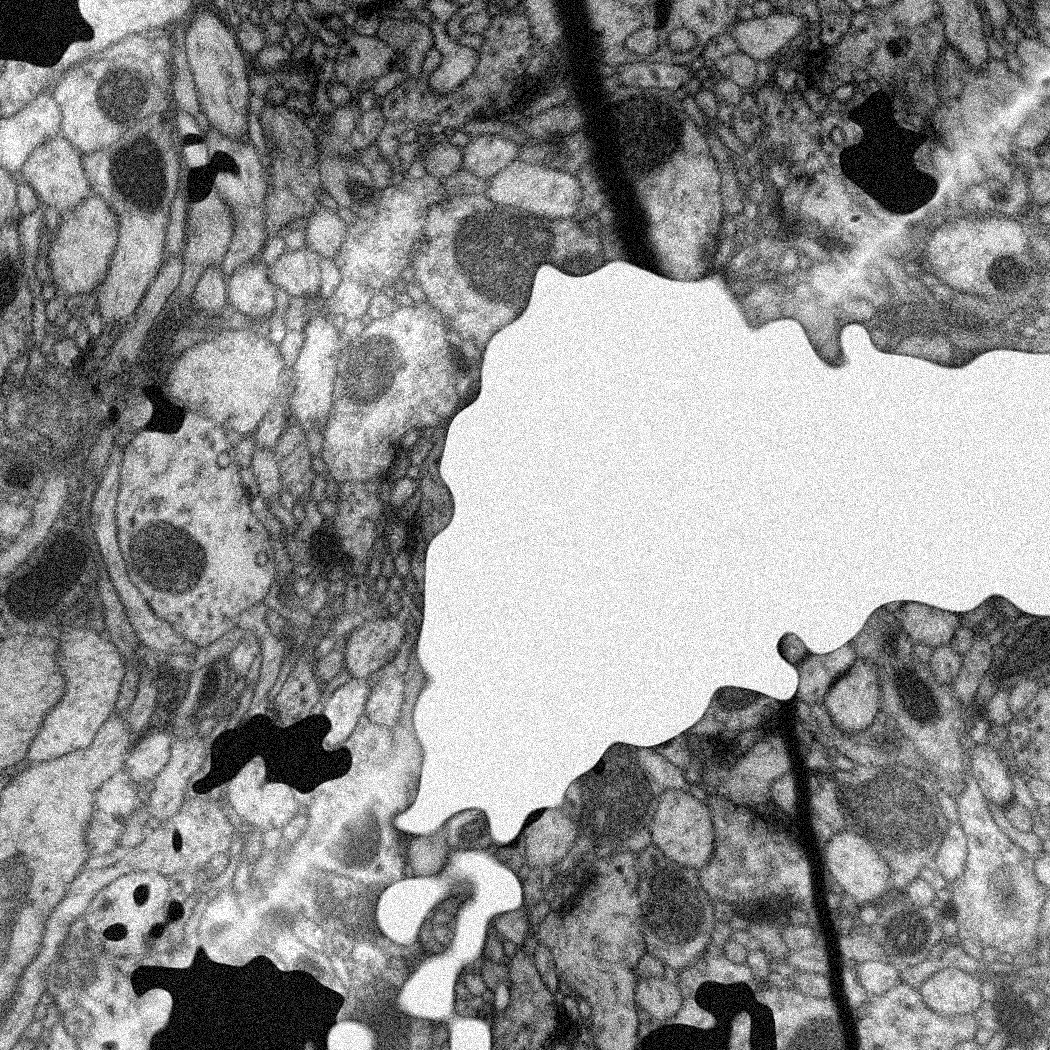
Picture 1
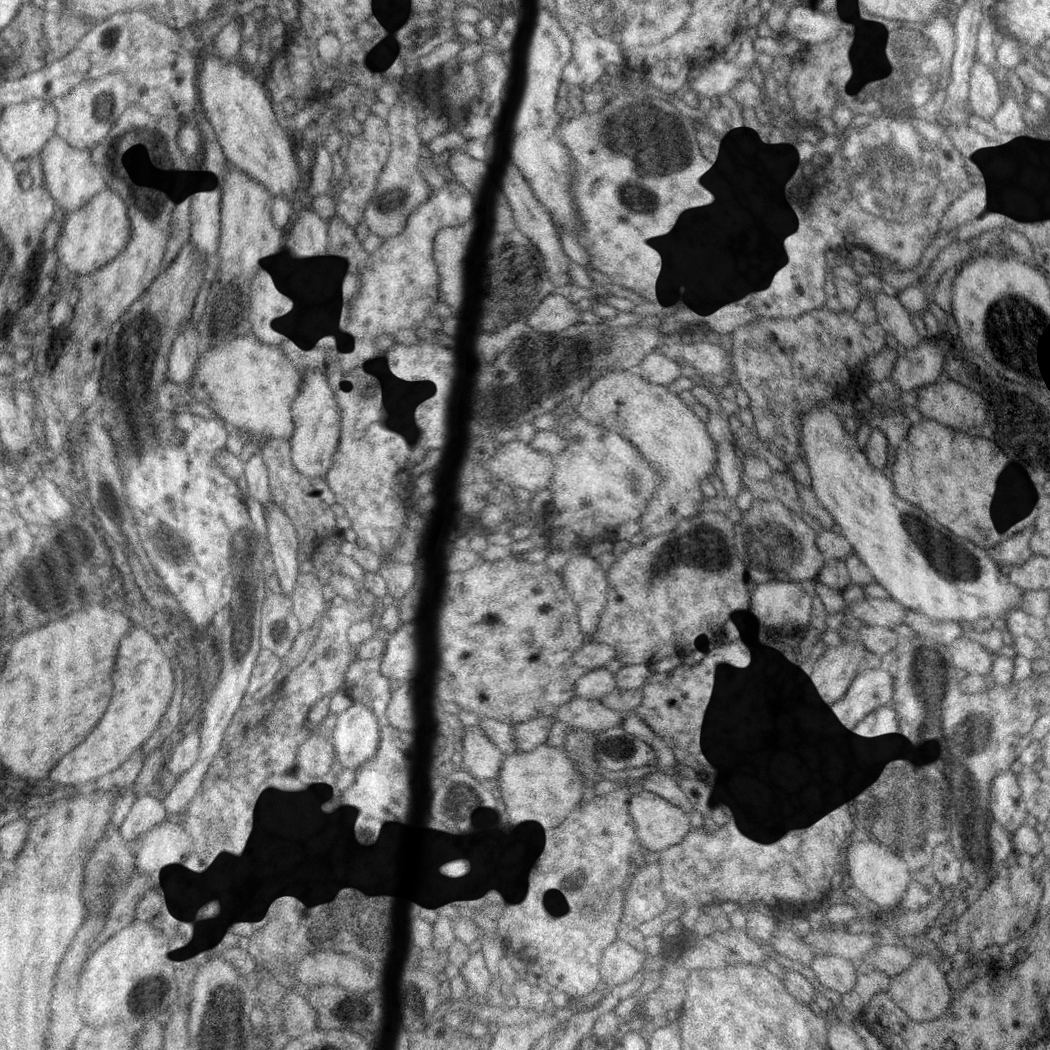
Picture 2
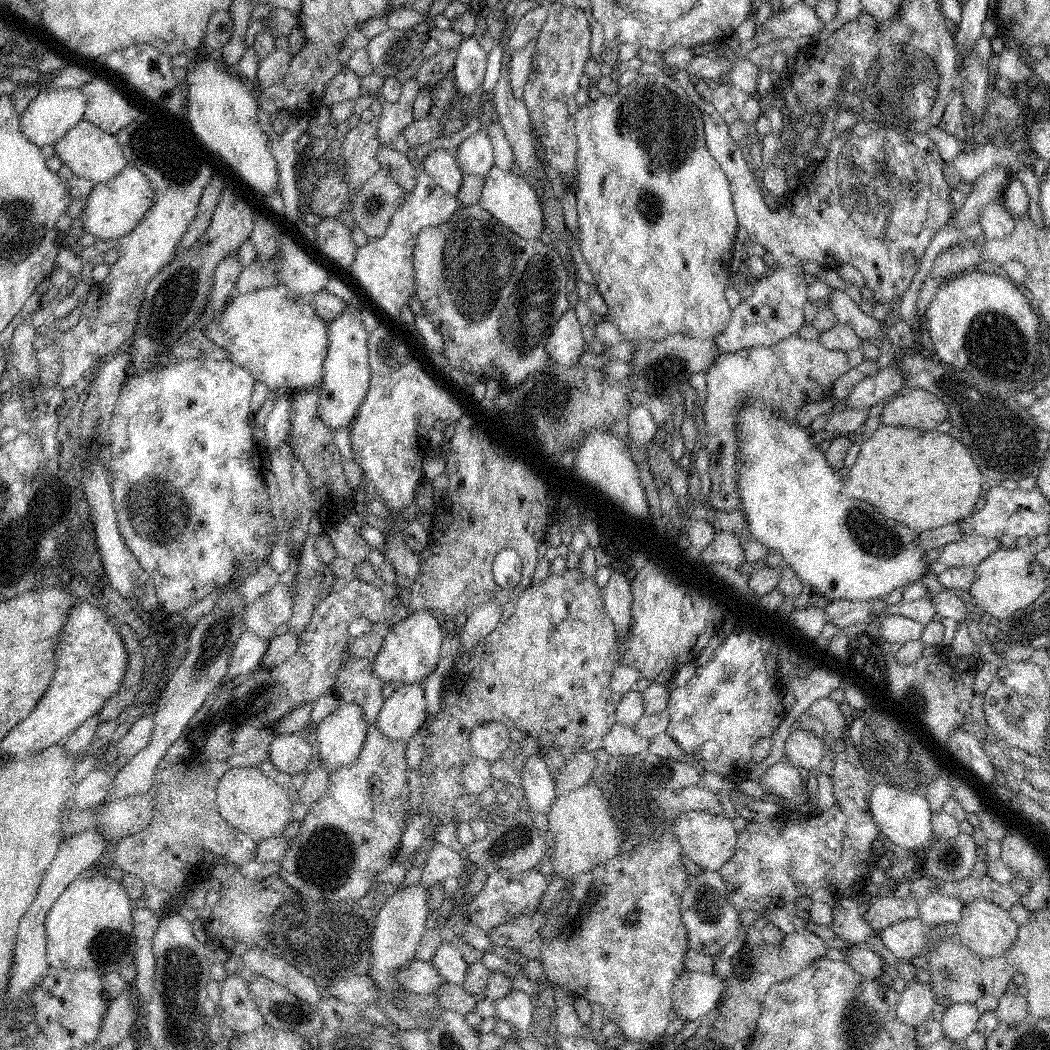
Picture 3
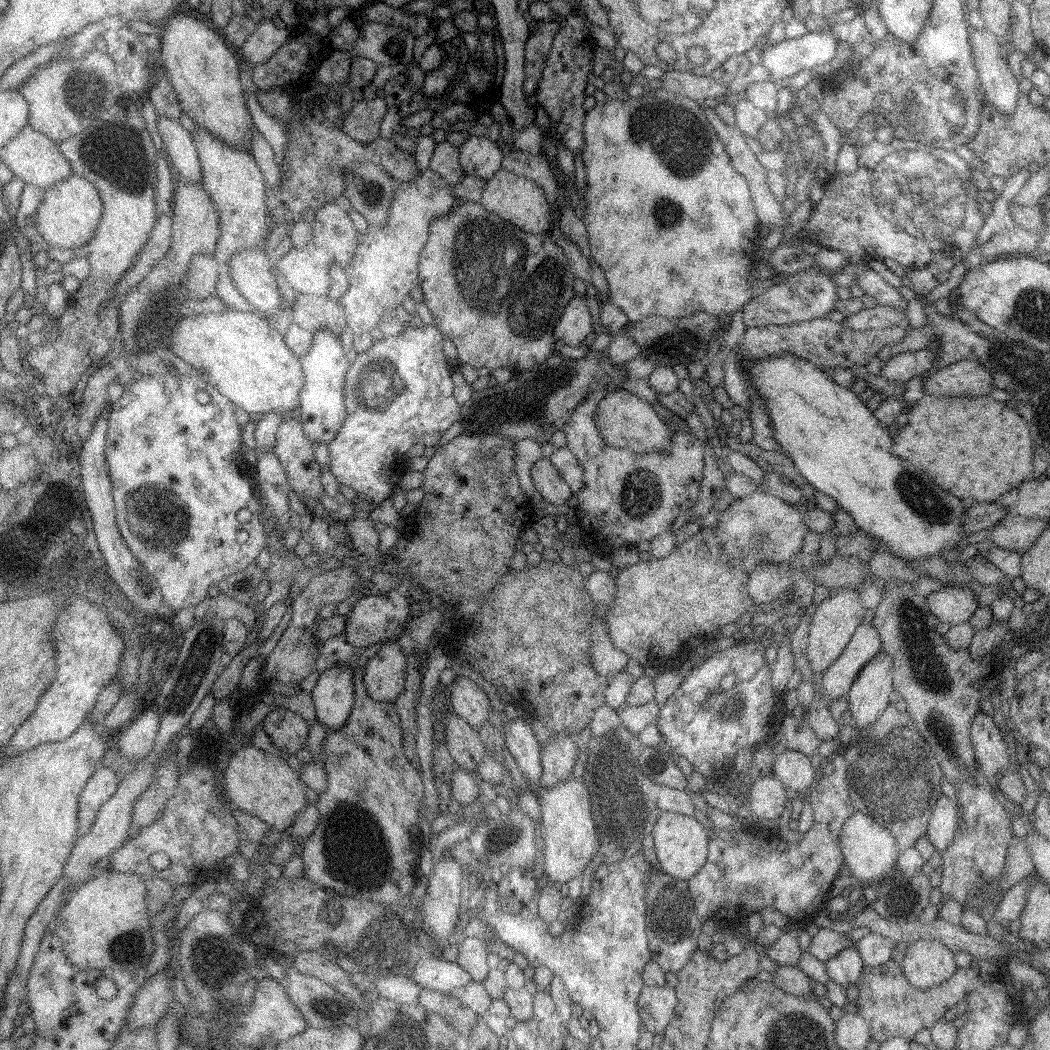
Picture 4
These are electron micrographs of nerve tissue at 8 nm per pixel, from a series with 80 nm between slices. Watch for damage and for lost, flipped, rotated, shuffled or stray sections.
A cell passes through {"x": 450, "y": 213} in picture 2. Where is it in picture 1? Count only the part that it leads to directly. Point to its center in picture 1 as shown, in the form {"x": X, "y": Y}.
{"x": 376, "y": 251}

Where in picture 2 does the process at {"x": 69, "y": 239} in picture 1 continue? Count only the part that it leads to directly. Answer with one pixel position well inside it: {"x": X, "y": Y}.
{"x": 97, "y": 233}

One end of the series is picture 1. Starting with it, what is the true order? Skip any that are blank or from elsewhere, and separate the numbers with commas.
1, 4, 3, 2

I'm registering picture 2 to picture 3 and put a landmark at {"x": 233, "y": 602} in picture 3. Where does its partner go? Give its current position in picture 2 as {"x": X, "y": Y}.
{"x": 248, "y": 622}

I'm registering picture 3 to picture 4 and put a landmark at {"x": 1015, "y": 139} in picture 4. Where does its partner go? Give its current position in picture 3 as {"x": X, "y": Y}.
{"x": 979, "y": 117}

